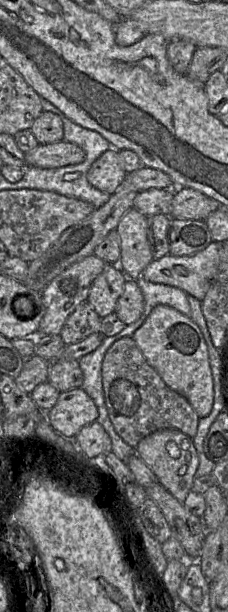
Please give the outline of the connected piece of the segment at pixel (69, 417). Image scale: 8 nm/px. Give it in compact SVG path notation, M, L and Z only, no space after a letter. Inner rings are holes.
M80 387L60 392L55 405L48 411L50 425L60 434L66 437L74 437L80 429L94 421L98 417L98 410L93 400Z

